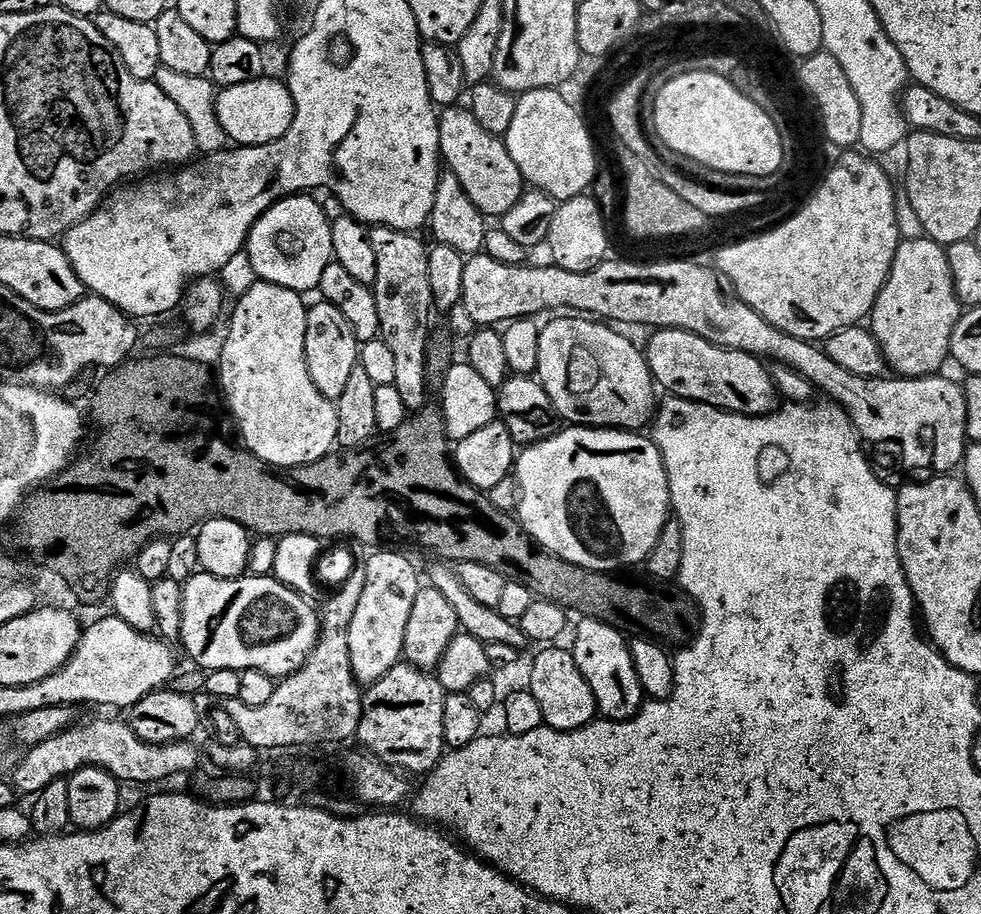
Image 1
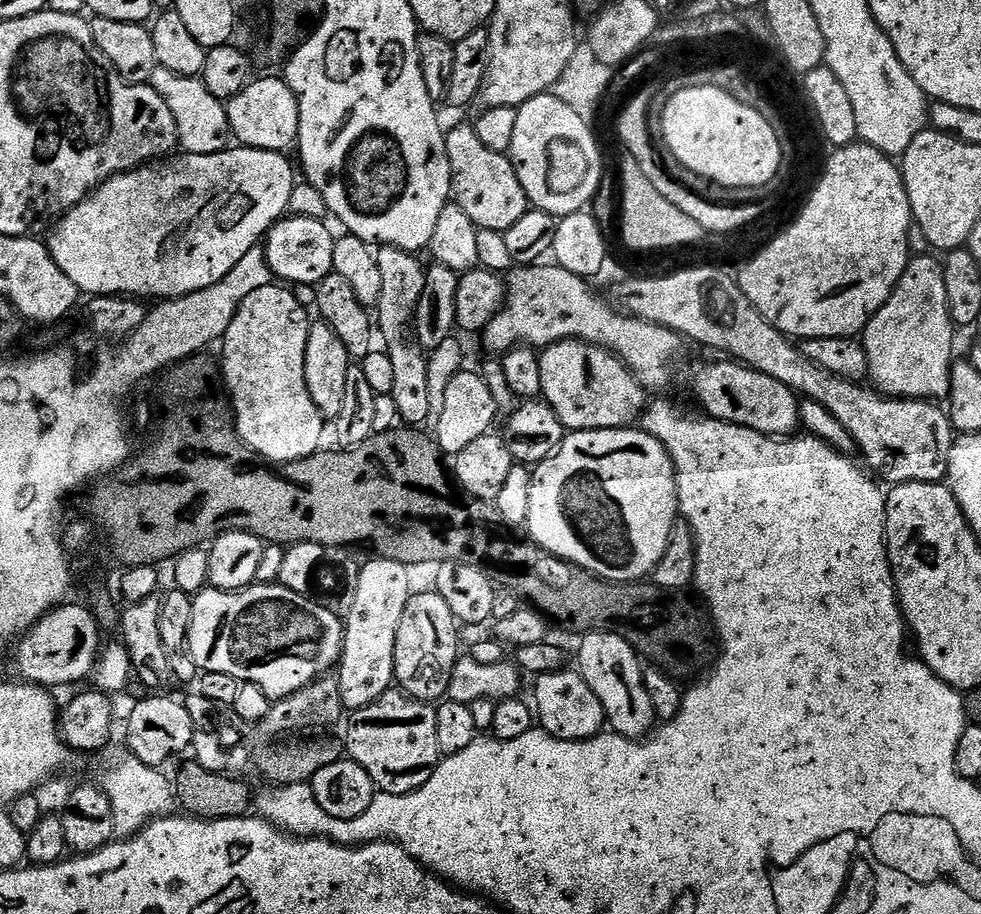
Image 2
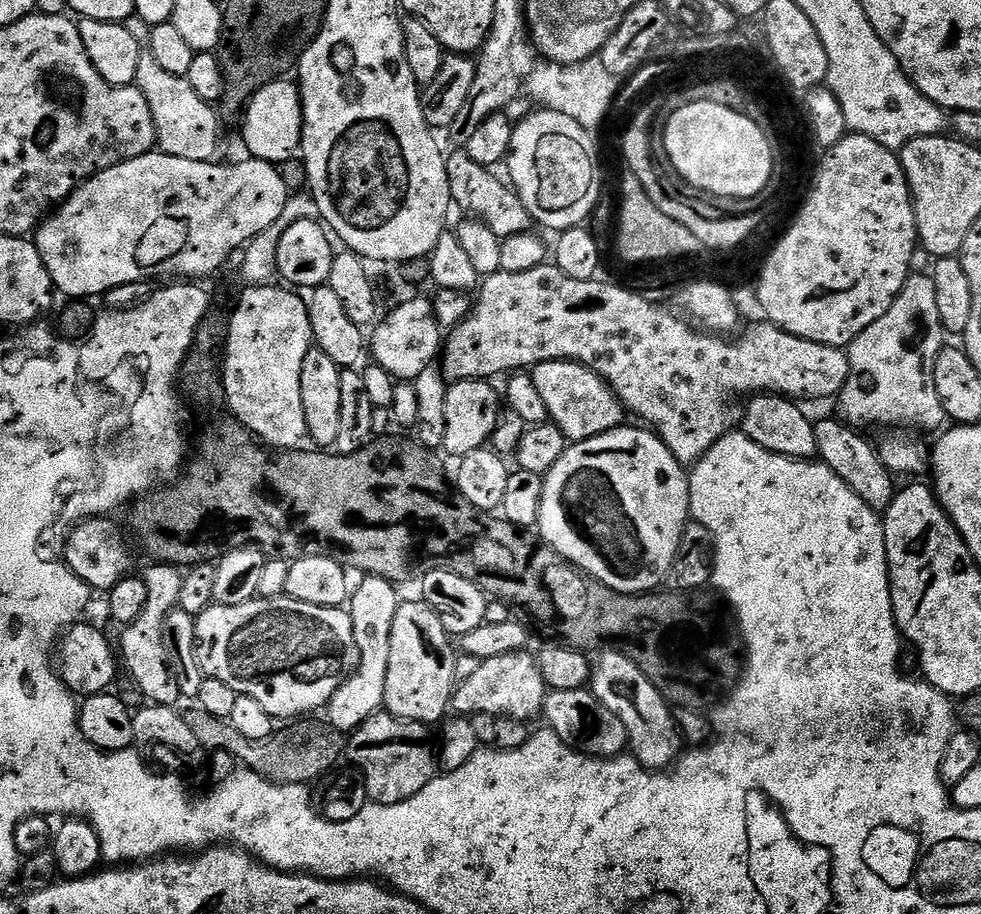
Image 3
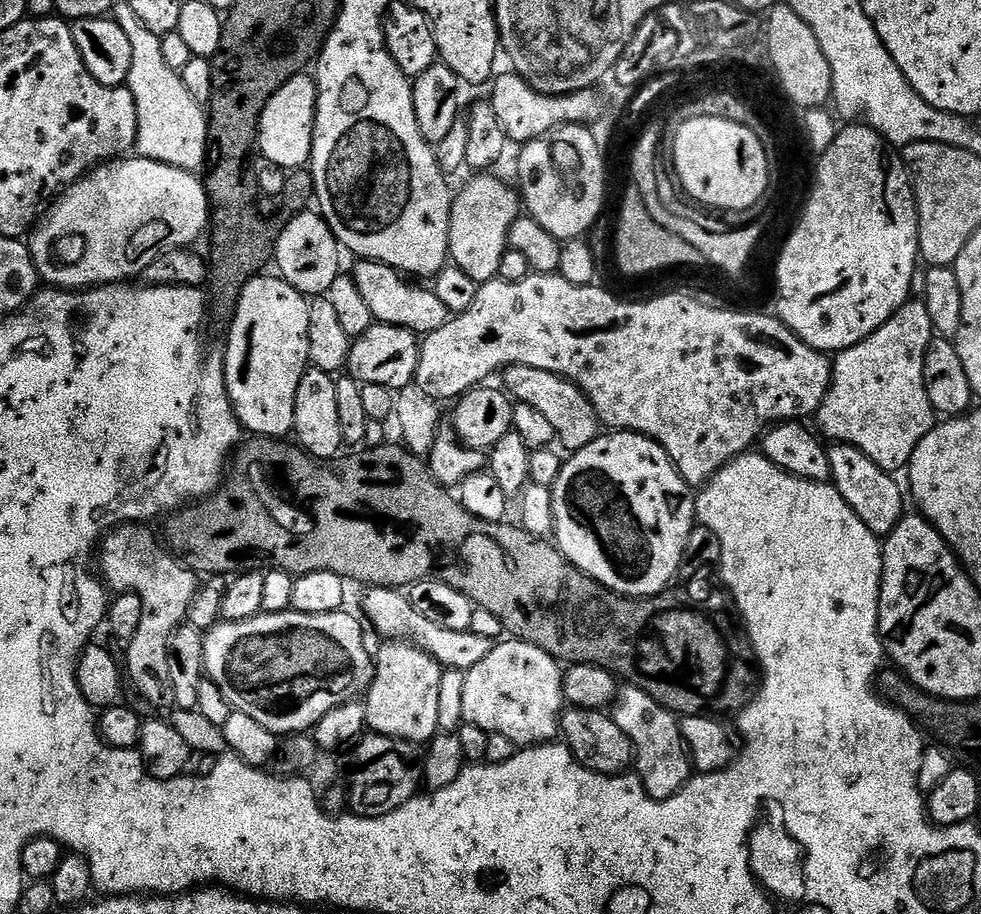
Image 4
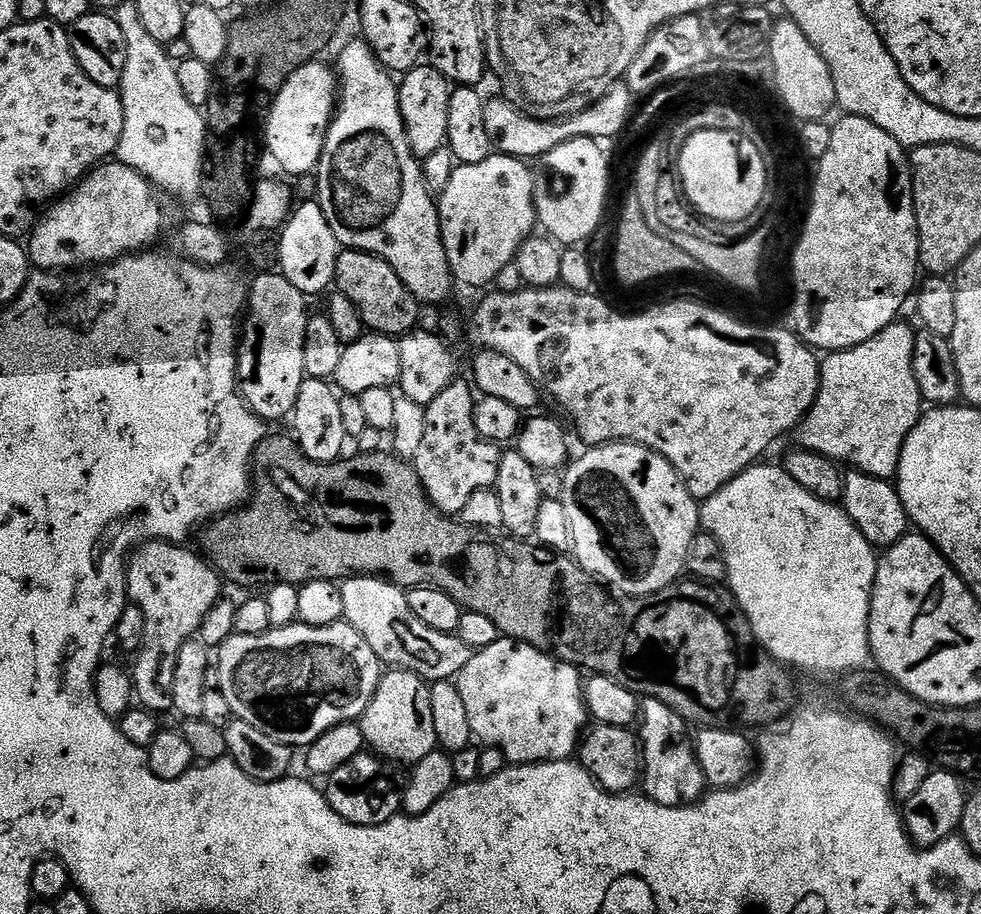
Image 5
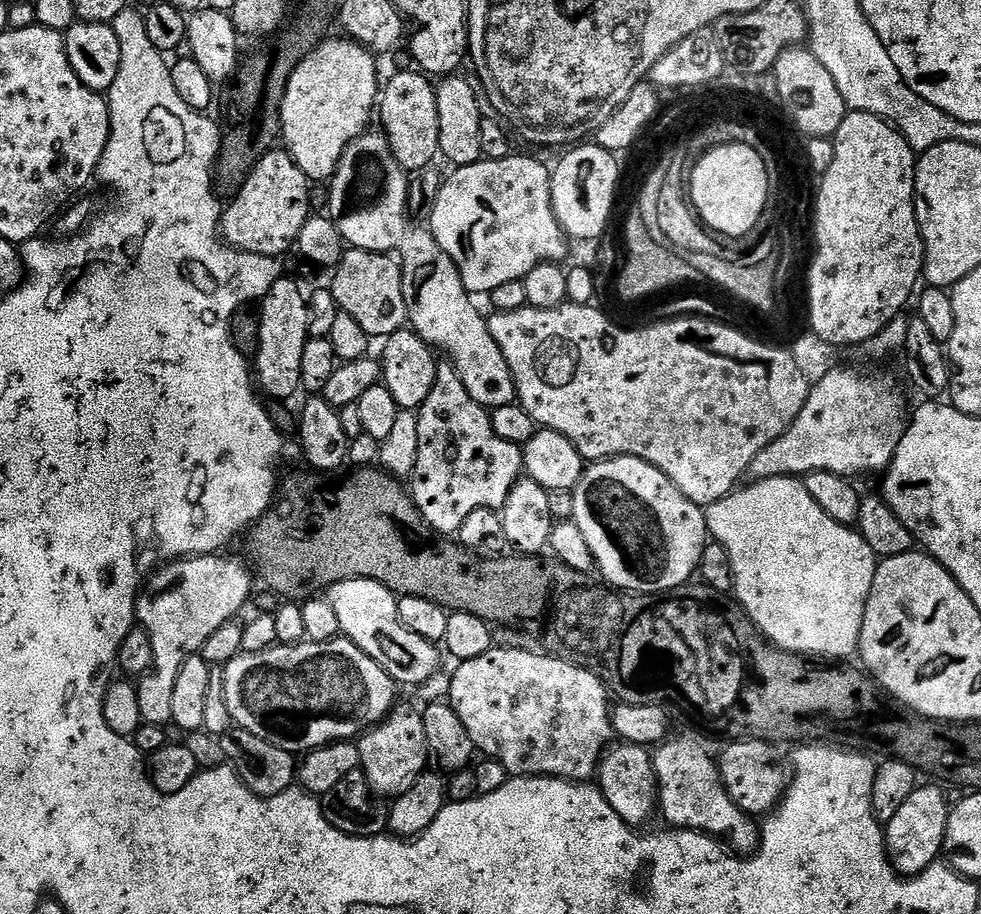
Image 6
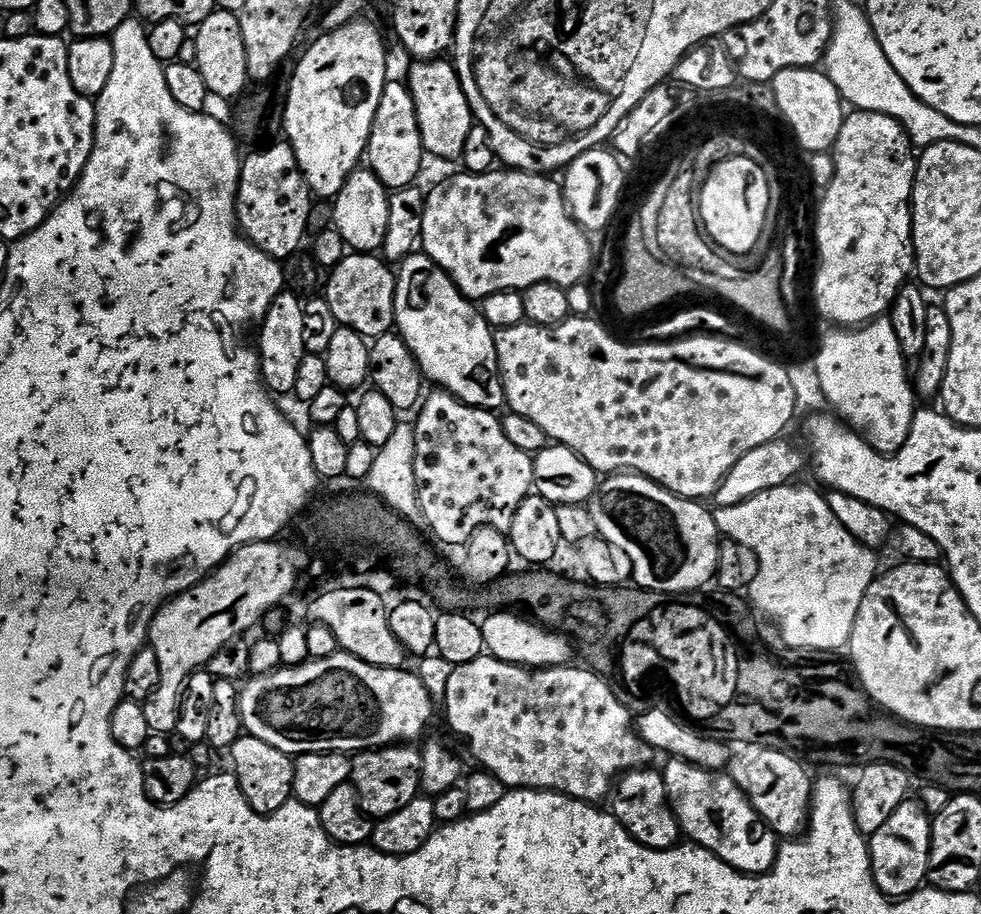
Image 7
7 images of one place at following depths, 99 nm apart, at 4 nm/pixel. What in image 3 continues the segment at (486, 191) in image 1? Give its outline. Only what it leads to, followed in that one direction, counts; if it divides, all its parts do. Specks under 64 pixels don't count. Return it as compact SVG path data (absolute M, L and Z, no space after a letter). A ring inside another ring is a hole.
M456 150L453 156L447 157L447 162L452 202L457 209L461 208L462 211L468 212L464 214L479 220L490 230L494 230L494 234L502 242L506 238L527 232L533 227L534 221L532 215L526 210L526 206L522 206L515 191L503 179L500 181L495 176L492 168L483 168L464 150Z

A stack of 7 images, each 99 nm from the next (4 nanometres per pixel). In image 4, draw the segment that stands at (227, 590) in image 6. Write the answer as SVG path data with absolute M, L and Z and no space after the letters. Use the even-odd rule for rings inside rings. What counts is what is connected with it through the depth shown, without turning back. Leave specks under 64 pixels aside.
M125 522L111 529L103 537L98 553L100 552L99 575L103 583L109 589L136 592L138 598L142 598L142 623L138 625L138 634L134 634L134 638L126 644L127 679L129 676L136 683L137 690L154 707L168 710L174 705L174 682L170 682L168 643L177 628L185 623L184 615L187 614L188 607L196 596L198 576L191 567L184 565L183 568L180 565L183 563L175 555L165 551L162 544L161 548L155 534L148 529L148 526Z

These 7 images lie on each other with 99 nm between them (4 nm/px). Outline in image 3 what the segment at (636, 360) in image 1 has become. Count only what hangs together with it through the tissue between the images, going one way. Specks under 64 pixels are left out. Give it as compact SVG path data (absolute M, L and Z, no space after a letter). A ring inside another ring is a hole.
M547 360L535 365L530 375L548 411L548 420L558 425L570 442L594 438L625 423L626 409L612 388L596 372L572 360Z

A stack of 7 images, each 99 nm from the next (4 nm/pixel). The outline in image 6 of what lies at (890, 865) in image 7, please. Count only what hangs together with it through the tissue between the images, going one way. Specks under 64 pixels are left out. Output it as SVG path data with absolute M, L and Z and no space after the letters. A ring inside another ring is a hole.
M924 783L912 791L906 802L902 802L898 814L894 814L894 818L890 818L890 822L884 828L884 845L888 851L888 861L901 878L922 875L942 856L950 800L944 797L945 789L939 783Z

